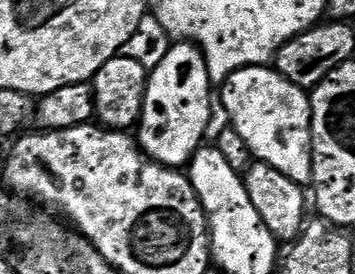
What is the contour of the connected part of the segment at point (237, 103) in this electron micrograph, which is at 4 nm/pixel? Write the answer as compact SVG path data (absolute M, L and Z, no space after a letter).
M251 65L245 69L234 71L222 82L224 94L219 94L218 101L224 104L228 112L231 128L246 139L246 147L250 147L256 161L264 161L270 167L282 171L294 183L302 187L312 185L312 102L309 94L290 83L275 68L262 65Z

